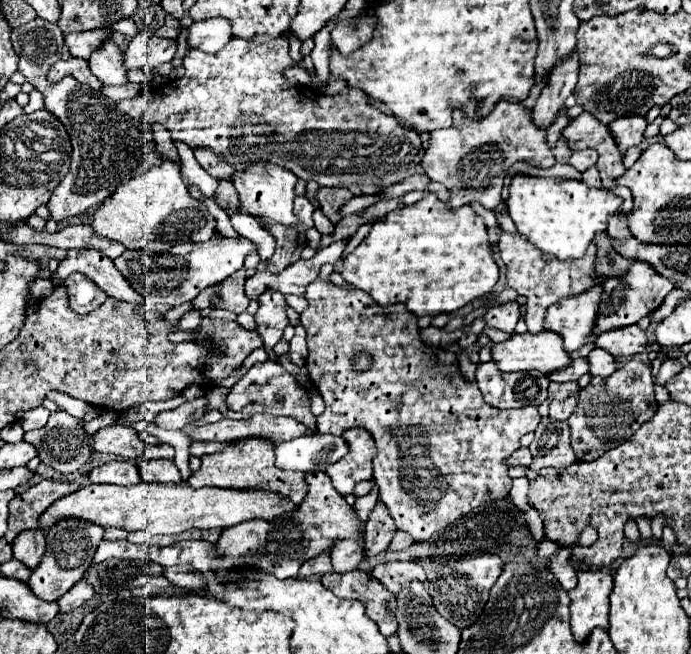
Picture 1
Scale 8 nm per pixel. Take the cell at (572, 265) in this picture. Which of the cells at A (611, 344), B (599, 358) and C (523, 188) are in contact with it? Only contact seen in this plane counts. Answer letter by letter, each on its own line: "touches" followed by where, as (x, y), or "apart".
A: apart
B: apart
C: touches (551, 254)

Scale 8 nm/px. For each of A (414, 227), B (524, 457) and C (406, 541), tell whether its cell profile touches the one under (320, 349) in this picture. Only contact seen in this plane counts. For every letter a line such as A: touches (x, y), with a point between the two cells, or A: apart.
A: touches (381, 304)
B: touches (510, 454)
C: touches (408, 533)

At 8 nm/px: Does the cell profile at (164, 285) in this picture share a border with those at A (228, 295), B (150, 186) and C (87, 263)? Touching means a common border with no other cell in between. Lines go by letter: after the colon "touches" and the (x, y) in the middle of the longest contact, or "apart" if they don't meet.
A: touches (229, 276)
B: touches (171, 248)
C: touches (128, 282)

